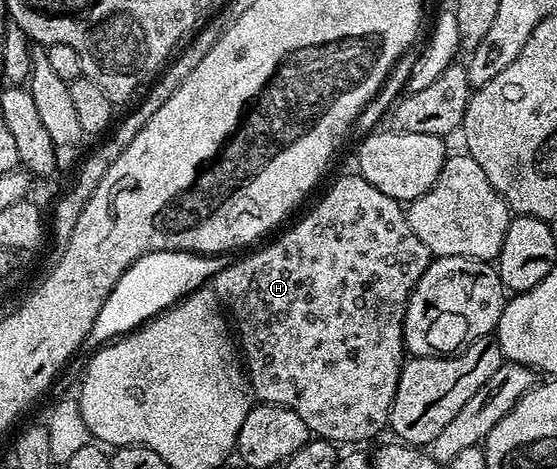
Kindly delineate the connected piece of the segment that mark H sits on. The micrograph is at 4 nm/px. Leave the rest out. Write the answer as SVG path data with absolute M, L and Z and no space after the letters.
M360 174L353 175L340 177L319 198L318 205L299 224L292 225L279 240L272 241L267 248L262 248L259 252L244 257L243 260L235 259L212 279L212 291L217 296L219 305L232 317L236 340L244 357L244 372L253 395L267 404L279 404L282 408L290 408L296 414L300 414L300 418L304 418L304 422L315 437L332 440L339 446L354 446L357 445L354 444L357 440L370 440L373 436L380 435L382 431L384 433L387 431L392 402L396 398L396 386L404 363L402 342L404 314L416 282L420 282L424 270L432 259L428 246L424 246L424 242L420 242L420 238L412 234L412 226L408 226L406 208L399 201L388 198L388 194L380 194L380 190L376 190L376 186L372 186L372 182L368 182Z

